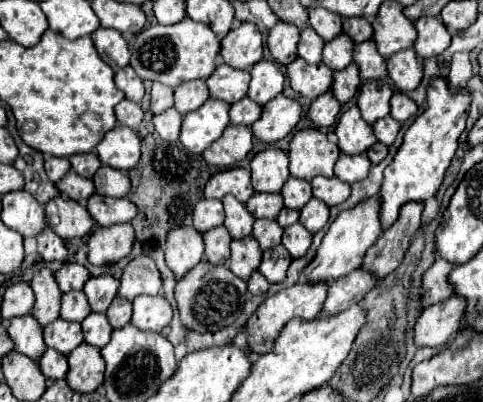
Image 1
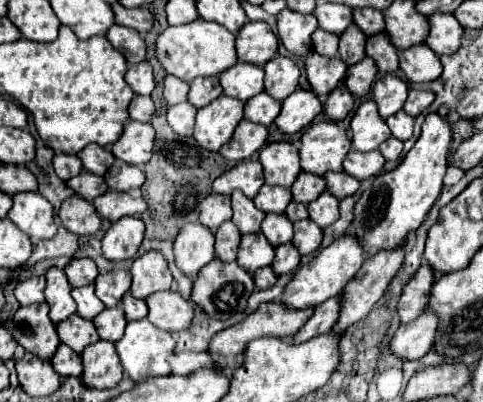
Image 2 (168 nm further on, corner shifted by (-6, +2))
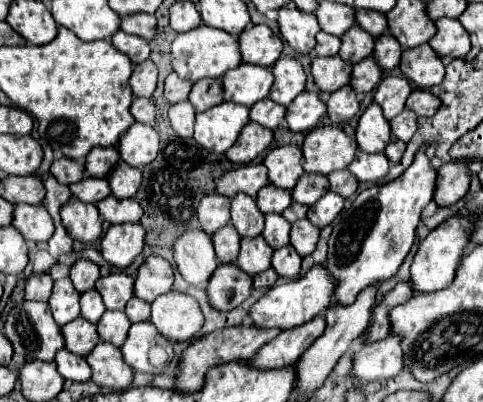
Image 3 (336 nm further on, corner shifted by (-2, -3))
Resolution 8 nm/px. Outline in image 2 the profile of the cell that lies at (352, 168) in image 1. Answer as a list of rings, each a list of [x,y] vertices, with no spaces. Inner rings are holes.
[[[352,150],[344,160],[344,170],[356,180],[366,180],[370,176],[378,176],[384,168],[384,158],[378,150],[374,152],[358,152]]]

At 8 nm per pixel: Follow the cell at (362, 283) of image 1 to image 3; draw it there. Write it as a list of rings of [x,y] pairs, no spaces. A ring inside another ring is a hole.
[[[318,315],[300,327],[294,327],[290,331],[282,331],[276,339],[266,343],[252,357],[252,365],[260,367],[260,369],[292,365],[324,333],[324,329],[326,329],[326,319],[322,315]]]

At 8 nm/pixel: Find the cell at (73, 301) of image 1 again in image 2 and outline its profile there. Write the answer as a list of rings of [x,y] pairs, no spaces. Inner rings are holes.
[[[82,286],[82,288],[74,288],[72,290],[72,298],[78,304],[78,314],[86,320],[94,320],[102,310],[104,304],[98,300],[94,286]]]

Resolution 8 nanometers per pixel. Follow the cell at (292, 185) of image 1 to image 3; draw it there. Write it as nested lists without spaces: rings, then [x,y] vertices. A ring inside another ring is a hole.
[[[302,175],[292,189],[294,203],[300,205],[314,205],[316,199],[320,199],[328,191],[328,179],[324,175]]]

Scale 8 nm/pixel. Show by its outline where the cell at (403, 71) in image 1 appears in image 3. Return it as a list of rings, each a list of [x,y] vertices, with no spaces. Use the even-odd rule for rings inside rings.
[[[428,45],[404,49],[400,71],[418,89],[430,89],[444,79],[444,63]]]

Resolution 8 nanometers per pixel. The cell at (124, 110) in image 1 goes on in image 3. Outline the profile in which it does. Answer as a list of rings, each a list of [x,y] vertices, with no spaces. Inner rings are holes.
[[[134,99],[130,105],[130,113],[138,123],[146,123],[146,125],[152,125],[156,119],[152,99]]]

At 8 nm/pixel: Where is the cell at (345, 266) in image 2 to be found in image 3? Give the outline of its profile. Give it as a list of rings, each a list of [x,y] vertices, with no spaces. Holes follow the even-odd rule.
[[[318,263],[306,275],[292,279],[284,285],[274,285],[260,301],[256,301],[250,307],[250,317],[254,325],[264,329],[270,329],[270,327],[292,329],[310,321],[318,313],[326,311],[332,299],[334,299],[334,275],[324,267],[324,263]]]

